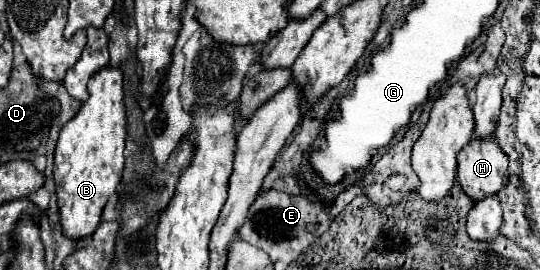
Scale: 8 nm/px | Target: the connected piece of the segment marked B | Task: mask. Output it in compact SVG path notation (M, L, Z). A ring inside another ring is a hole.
M105 67L89 81L89 99L79 113L63 125L55 147L55 193L59 207L59 223L63 235L81 241L89 237L99 221L107 199L117 191L125 167L125 103L123 103L123 73Z

